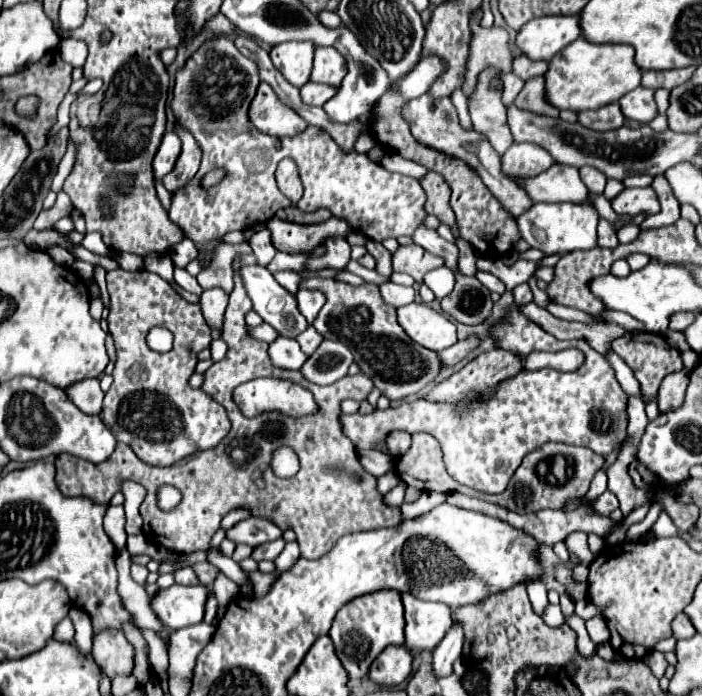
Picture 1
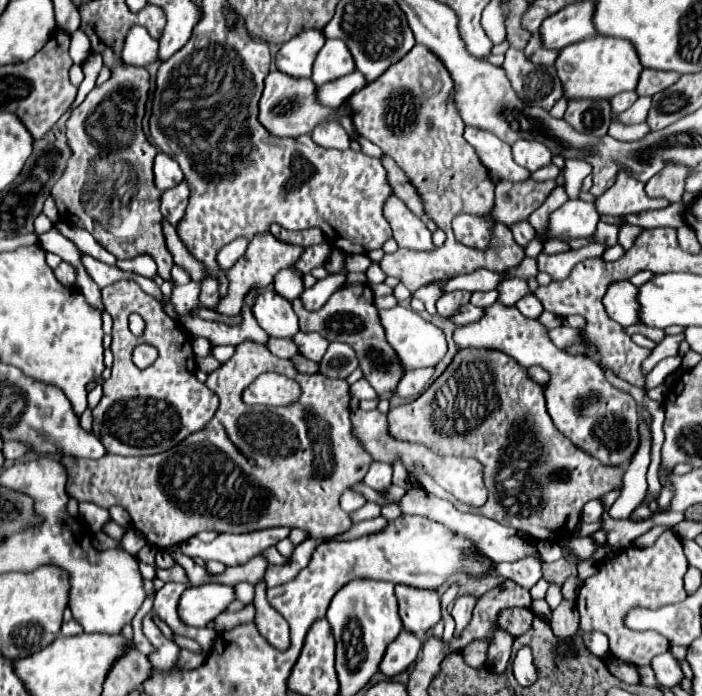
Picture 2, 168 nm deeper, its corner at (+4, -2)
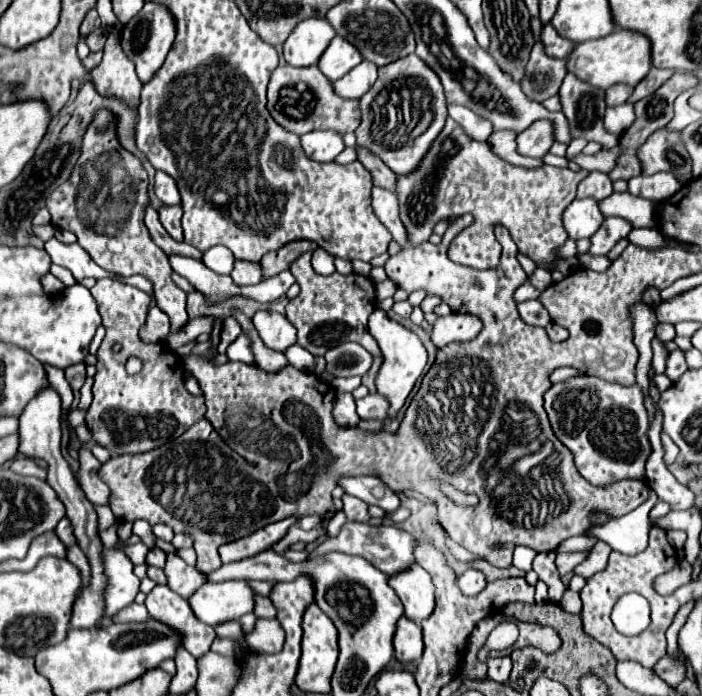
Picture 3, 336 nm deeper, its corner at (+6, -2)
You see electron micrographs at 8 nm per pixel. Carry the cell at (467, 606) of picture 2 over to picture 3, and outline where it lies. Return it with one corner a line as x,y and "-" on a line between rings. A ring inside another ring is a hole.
467,569
461,577
459,577
459,589
465,593
465,595
477,595
481,593
485,587
487,587
487,581
485,581
485,575
477,569

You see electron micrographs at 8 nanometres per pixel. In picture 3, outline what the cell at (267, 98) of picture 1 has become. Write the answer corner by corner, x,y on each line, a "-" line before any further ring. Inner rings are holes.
279,65
271,75
269,91
267,91
267,109
271,117
285,129
303,135
315,129
331,129
337,133
355,131
361,123
359,101
343,99
333,91
333,83
319,71
317,65
311,67
291,67

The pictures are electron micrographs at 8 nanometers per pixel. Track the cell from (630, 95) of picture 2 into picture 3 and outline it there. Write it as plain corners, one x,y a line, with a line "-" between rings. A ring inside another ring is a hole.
623,83
609,87
607,89
607,105
621,105
621,103
625,103
629,99
631,91
633,91
633,87
623,85

